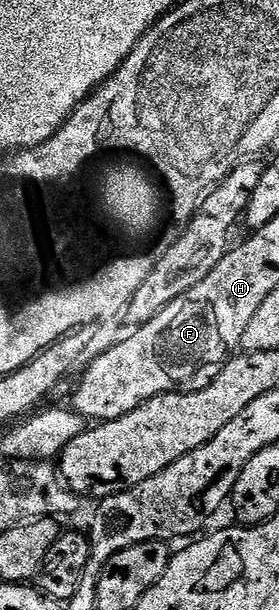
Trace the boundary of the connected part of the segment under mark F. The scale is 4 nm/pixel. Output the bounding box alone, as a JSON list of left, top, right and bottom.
[70,280,230,422]

